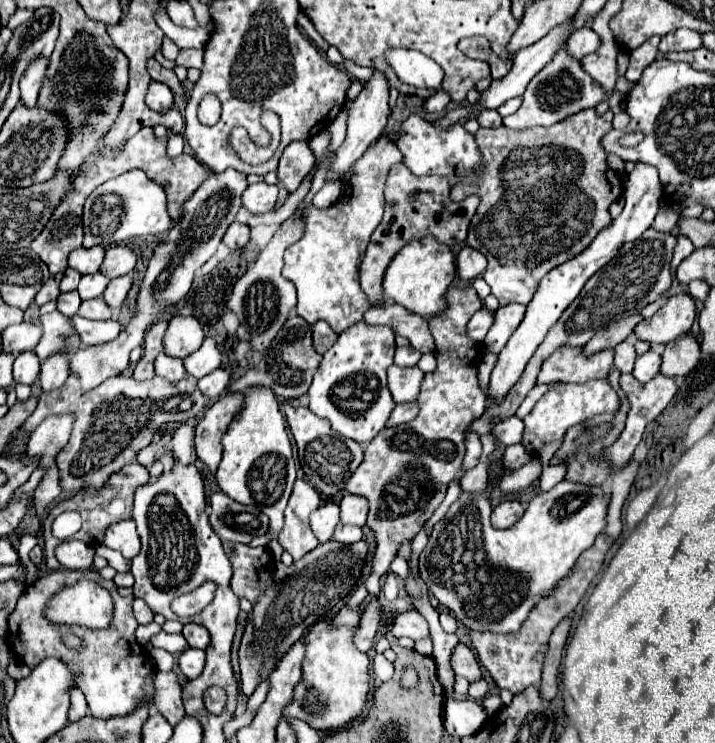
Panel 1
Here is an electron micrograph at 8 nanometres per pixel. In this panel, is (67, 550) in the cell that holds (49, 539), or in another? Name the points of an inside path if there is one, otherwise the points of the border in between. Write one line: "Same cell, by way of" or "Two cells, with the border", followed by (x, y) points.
Two cells, with the border (61, 541), (61, 543), (55, 548), (56, 559), (58, 559), (58, 561), (60, 562), (61, 568)

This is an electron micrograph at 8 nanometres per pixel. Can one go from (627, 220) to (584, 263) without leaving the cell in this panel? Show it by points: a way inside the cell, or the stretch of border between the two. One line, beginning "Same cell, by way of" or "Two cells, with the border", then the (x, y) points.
Same cell, by way of (610, 246)

